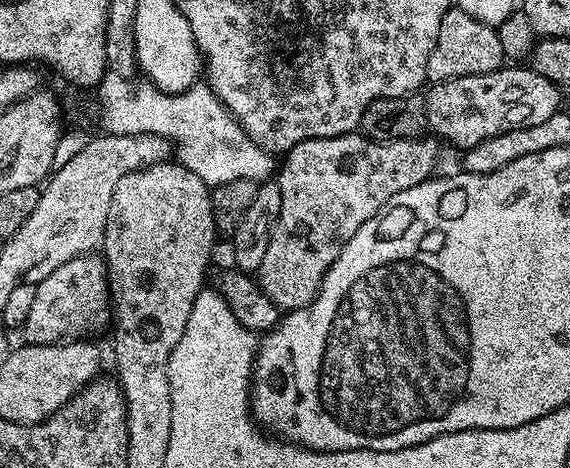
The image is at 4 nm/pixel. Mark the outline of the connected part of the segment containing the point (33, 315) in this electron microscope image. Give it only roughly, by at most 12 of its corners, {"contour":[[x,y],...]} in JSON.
{"contour":[[102,256],[61,263],[35,286],[28,345],[95,333],[109,321]]}

